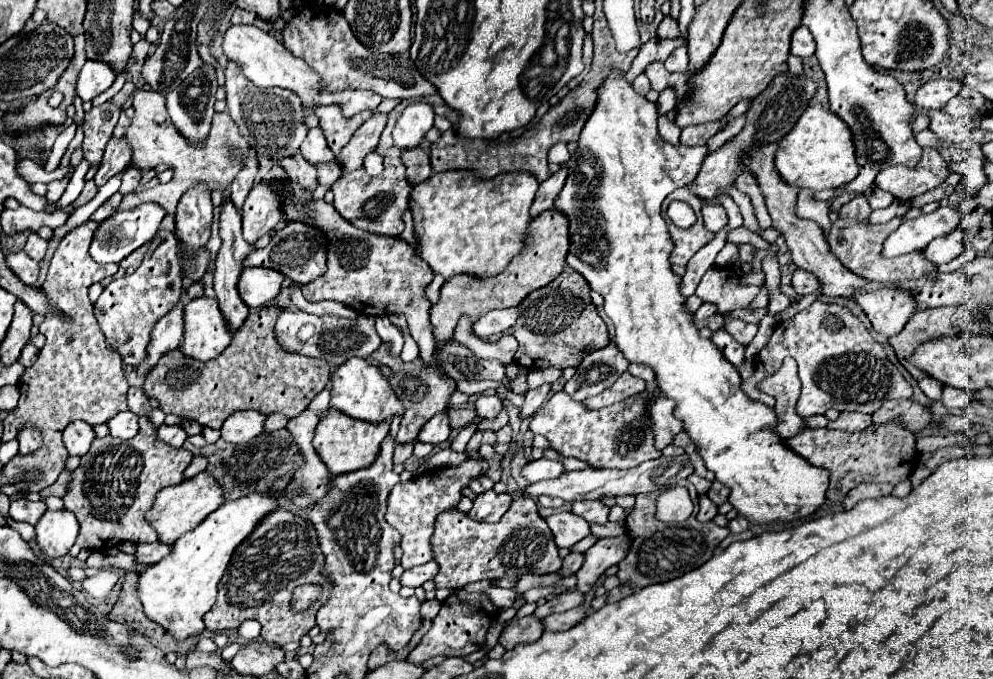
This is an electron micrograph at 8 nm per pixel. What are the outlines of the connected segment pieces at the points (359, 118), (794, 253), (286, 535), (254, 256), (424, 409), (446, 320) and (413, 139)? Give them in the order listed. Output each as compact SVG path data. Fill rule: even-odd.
M327 105L327 107L317 107L315 115L319 119L319 127L327 139L329 149L335 155L339 155L339 151L353 137L353 133L371 117L371 111L363 111L351 119L345 119L337 105Z
M765 145L763 149L751 149L751 153L747 153L747 161L743 161L743 165L747 165L747 171L755 175L755 179L759 181L759 187L761 187L761 193L765 197L765 205L767 205L767 211L773 219L773 227L787 239L787 247L791 251L791 257L793 257L793 263L799 267L799 269L805 269L805 271L811 271L819 283L821 283L821 289L827 297L847 297L847 299L853 299L855 297L855 289L881 289L883 283L873 283L873 281L867 281L867 279L861 279L859 275L853 275L849 273L841 262L831 253L831 249L823 235L821 227L811 220L799 219L795 215L795 203L797 203L797 195L799 195L799 189L797 187L791 187L787 185L785 181L781 181L779 173L775 171L775 165L773 165L773 153L775 153L777 145Z
M275 509L263 517L263 521L253 529L251 537L235 549L227 573L219 581L217 601L211 611L203 617L207 631L219 633L237 629L243 621L255 619L263 625L261 637L267 643L275 643L285 651L299 649L299 641L317 623L315 615L325 603L331 583L321 575L323 553L317 543L317 533L307 519L291 515L289 511ZM303 583L315 583L321 587L319 601L315 601L305 611L295 611L291 607L291 595L295 587Z
M287 223L285 227L277 229L275 237L265 249L255 249L243 261L243 267L269 267L283 273L293 283L305 285L325 271L325 253L327 253L327 239L315 227L307 227L305 223Z
M435 359L435 365L437 365L437 369L425 363L423 369L417 369L417 371L393 371L391 377L389 377L391 389L395 391L397 399L403 401L403 407L405 407L405 415L401 419L401 429L399 429L399 435L397 435L397 443L417 441L417 433L423 427L423 423L449 407L451 393L455 391L457 385L451 379L443 379L445 371L443 371L439 359Z
M549 209L543 211L535 221L531 221L527 235L525 235L525 247L519 255L511 259L507 269L491 279L479 279L479 277L467 277L467 275L455 275L447 279L441 287L439 301L431 305L429 319L433 327L433 337L439 345L445 345L447 341L453 341L455 327L459 323L461 315L467 315L471 319L471 325L483 317L483 313L489 313L493 309L503 307L515 307L519 305L531 291L541 289L553 277L557 277L565 267L565 257L569 251L569 235L567 235L567 217L561 213Z
M413 101L405 107L393 129L393 141L399 149L413 149L433 127L433 109L423 101Z

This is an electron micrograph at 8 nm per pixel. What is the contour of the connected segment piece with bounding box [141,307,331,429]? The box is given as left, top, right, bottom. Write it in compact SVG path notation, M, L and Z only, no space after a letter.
M279 307L253 311L243 323L243 329L233 335L229 347L213 361L195 361L179 349L163 355L145 377L143 393L149 399L157 399L163 413L173 413L211 429L221 429L231 411L245 409L297 417L307 409L311 399L325 389L331 369L323 359L287 353L279 347L273 333L277 313L281 313Z

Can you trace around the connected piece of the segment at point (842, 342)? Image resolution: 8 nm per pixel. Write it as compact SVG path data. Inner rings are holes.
M813 301L793 319L779 323L771 335L771 341L757 355L755 373L749 379L741 381L743 393L749 399L773 407L774 398L761 393L757 389L757 383L765 379L767 373L775 373L785 357L793 357L799 367L801 395L797 399L795 411L799 411L799 417L803 419L825 413L831 407L837 411L847 409L875 413L889 399L909 399L913 395L911 385L905 381L899 369L887 359L883 347L869 335L865 325L849 309L839 305ZM823 315L837 317L843 327L837 331L827 329Z

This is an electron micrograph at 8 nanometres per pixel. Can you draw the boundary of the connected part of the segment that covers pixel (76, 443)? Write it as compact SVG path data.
M75 421L71 423L65 433L63 433L63 441L65 441L65 447L69 451L69 455L79 455L83 457L89 447L91 447L91 441L95 439L95 431L91 425L83 423L83 421Z

